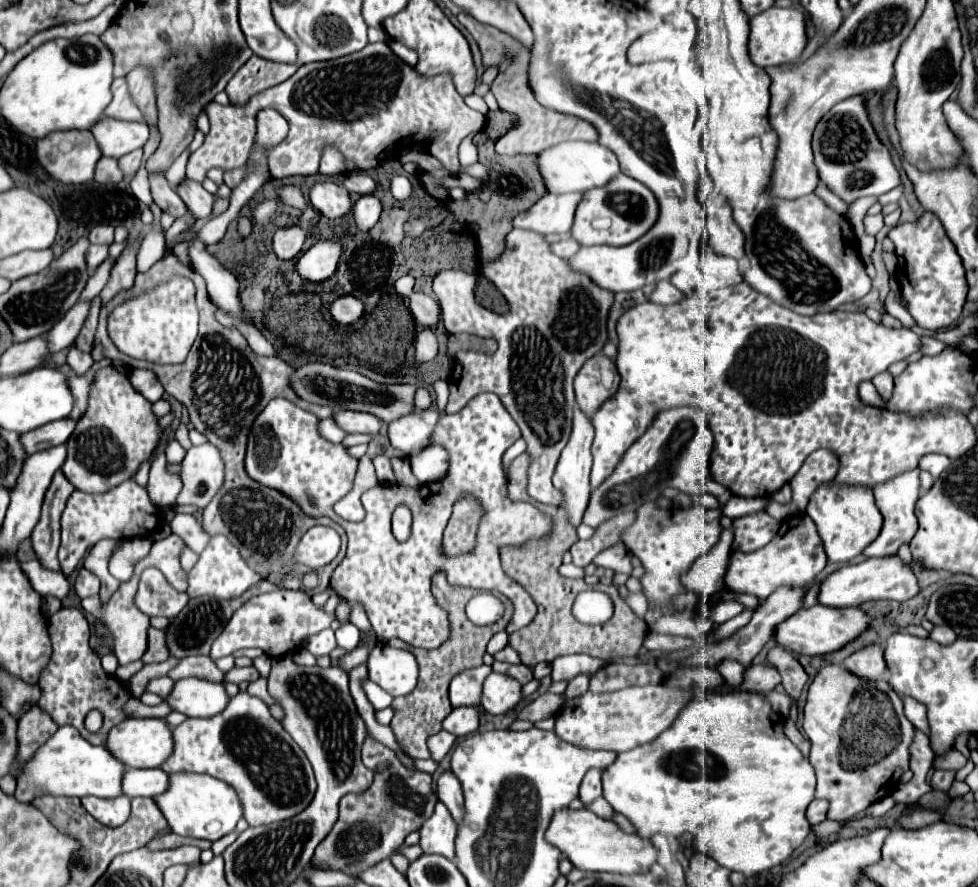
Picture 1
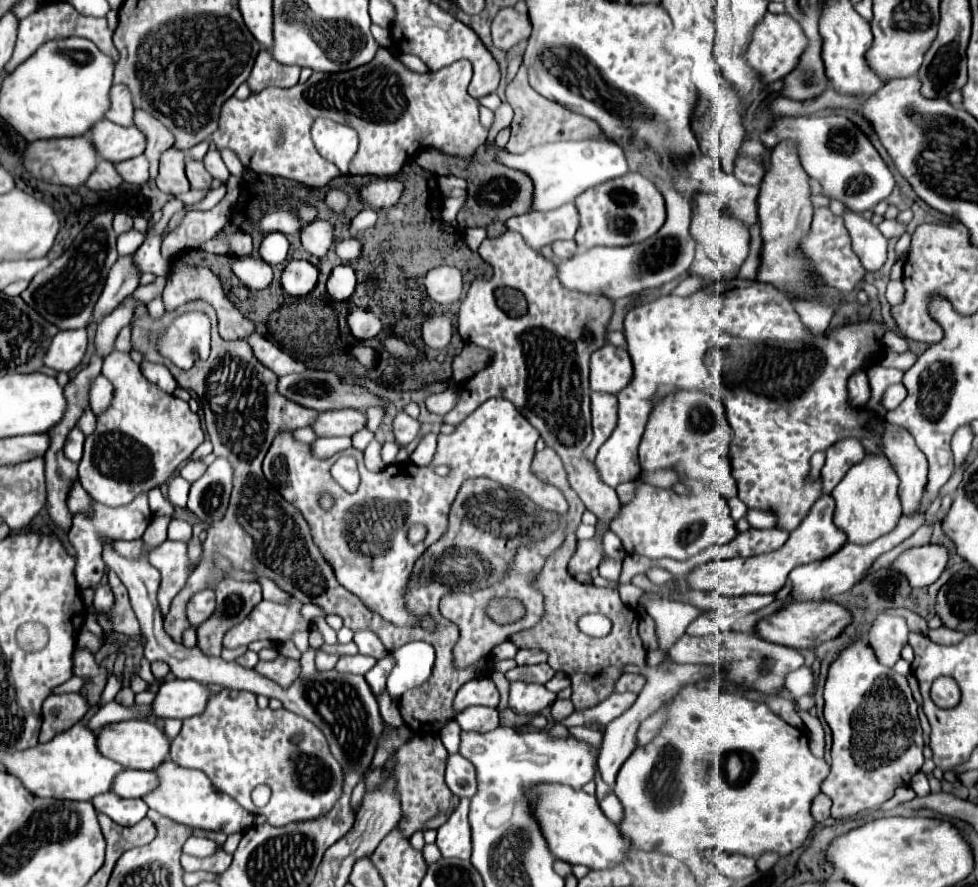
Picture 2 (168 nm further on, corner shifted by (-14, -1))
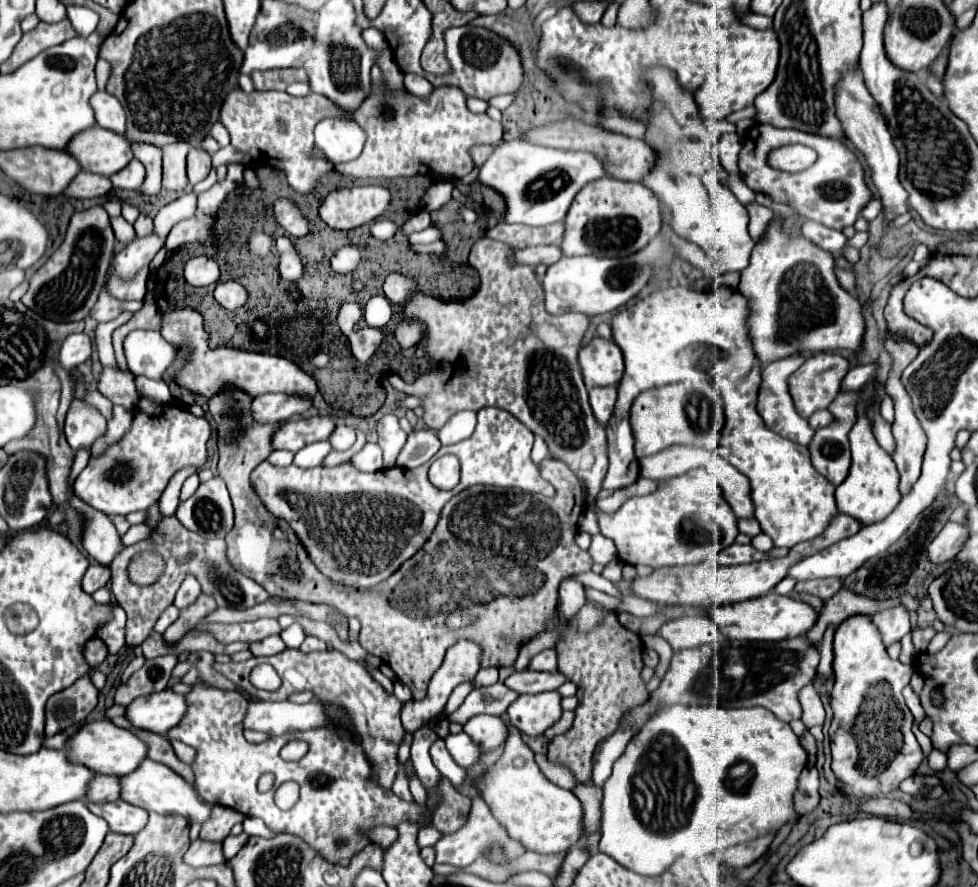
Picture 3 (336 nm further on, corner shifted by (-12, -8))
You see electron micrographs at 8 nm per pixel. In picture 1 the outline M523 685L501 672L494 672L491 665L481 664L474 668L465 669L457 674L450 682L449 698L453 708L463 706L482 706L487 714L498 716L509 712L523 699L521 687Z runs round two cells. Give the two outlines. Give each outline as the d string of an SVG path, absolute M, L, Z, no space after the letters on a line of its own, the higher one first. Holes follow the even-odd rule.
M481 664L457 674L449 686L449 698L452 707L480 706L484 679L492 671L491 665Z
M492 671L484 679L480 706L492 716L505 714L523 699L522 686L513 677Z

